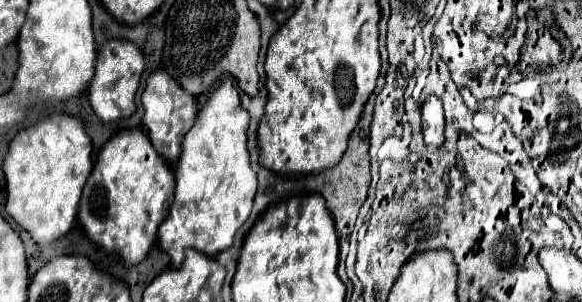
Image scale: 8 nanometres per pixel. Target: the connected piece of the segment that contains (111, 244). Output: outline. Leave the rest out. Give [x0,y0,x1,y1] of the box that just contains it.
[77,127,173,265]

